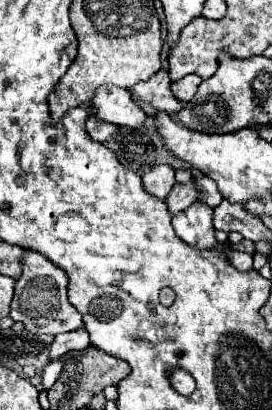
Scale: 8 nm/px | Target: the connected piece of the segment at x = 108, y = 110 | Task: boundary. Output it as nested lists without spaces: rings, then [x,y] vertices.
[[[100,86],[96,90],[96,96],[92,98],[90,106],[98,108],[98,118],[118,124],[118,126],[128,126],[128,128],[138,128],[146,120],[146,112],[128,96],[126,88],[118,86]]]

